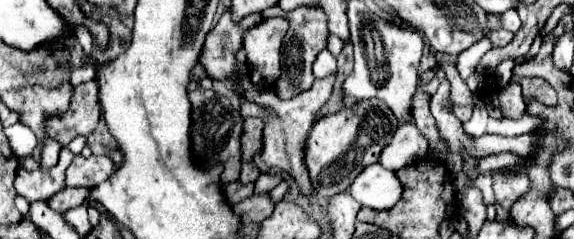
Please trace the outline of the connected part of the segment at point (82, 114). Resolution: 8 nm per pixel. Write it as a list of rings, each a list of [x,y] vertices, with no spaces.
[[[82,83],[74,87],[70,109],[62,117],[48,121],[48,135],[60,145],[70,143],[78,135],[90,135],[98,127],[96,85]]]

